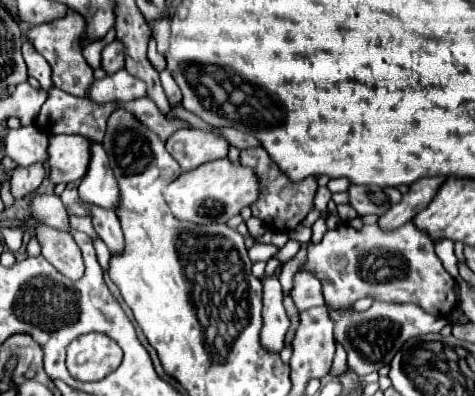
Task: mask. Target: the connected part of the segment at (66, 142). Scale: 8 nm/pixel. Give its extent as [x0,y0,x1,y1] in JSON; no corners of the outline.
[50,136,90,184]

